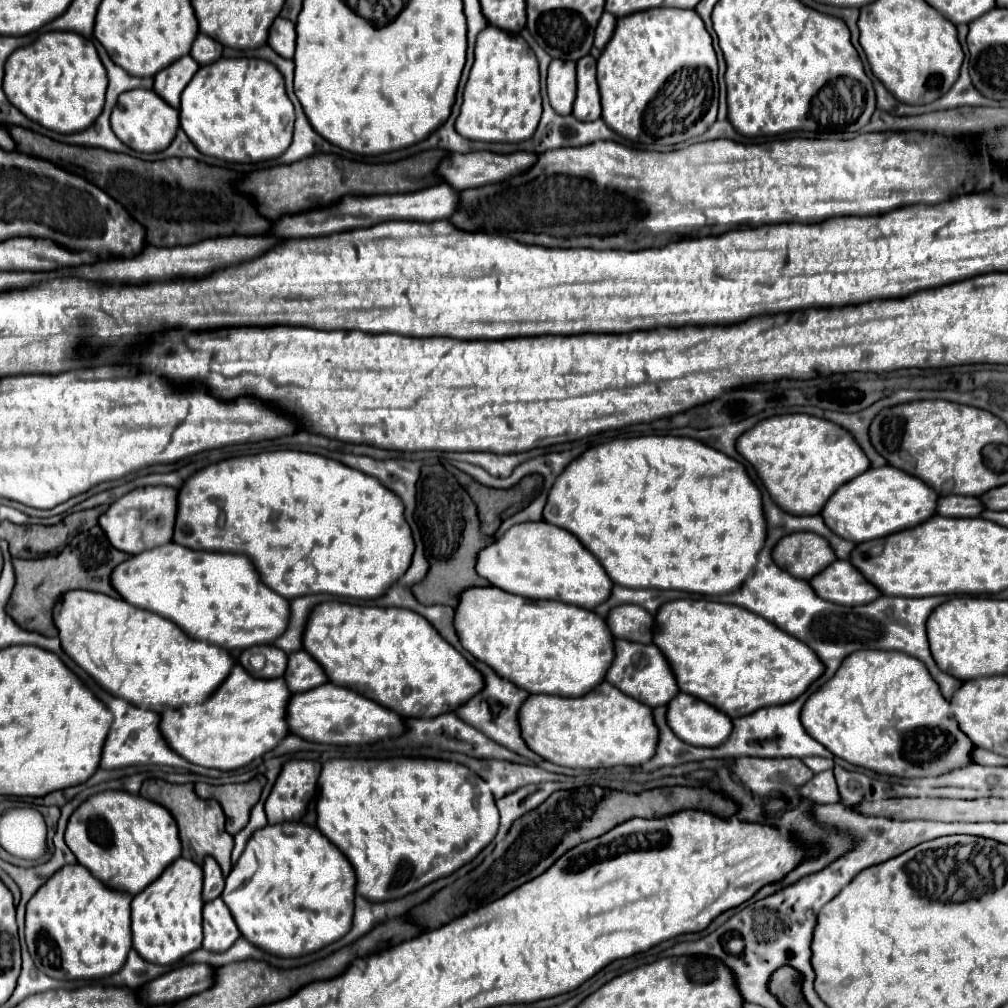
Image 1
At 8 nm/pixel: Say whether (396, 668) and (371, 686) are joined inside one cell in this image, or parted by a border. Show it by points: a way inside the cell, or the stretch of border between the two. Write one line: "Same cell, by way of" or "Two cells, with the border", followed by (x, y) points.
Same cell, by way of (376, 677)

